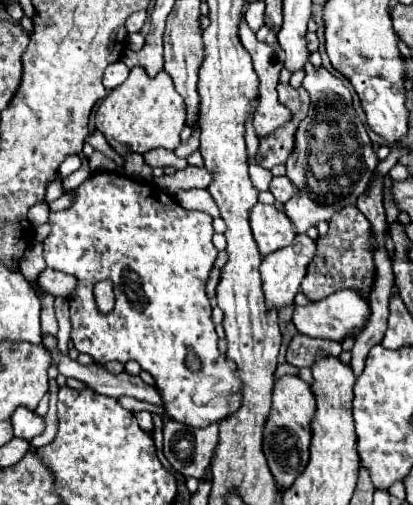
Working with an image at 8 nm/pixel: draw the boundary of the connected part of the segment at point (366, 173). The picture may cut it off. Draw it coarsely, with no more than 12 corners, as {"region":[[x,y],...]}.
{"region":[[308,62],[284,212],[306,232],[356,204],[378,164],[352,94]]}

